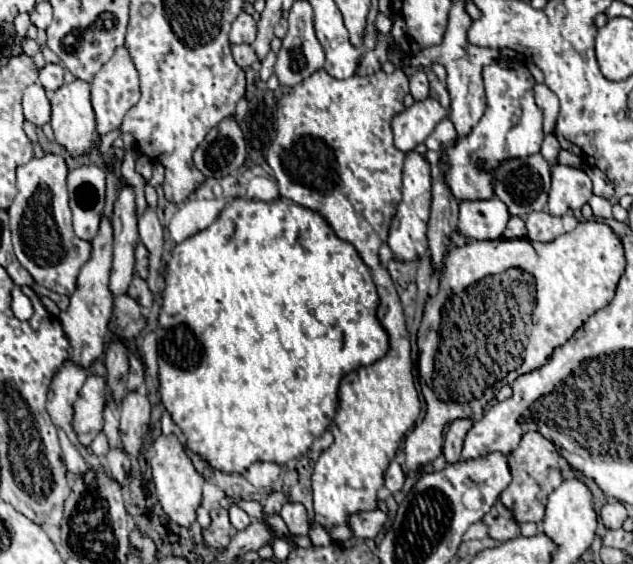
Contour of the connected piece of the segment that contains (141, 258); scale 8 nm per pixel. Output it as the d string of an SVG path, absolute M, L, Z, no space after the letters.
M142 242L136 246L136 272L142 278L148 278L148 248Z

